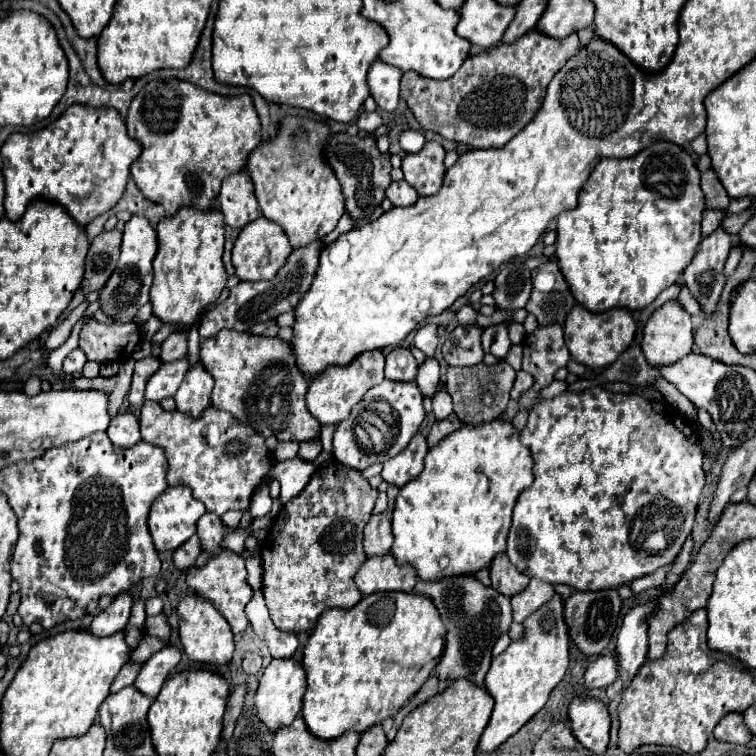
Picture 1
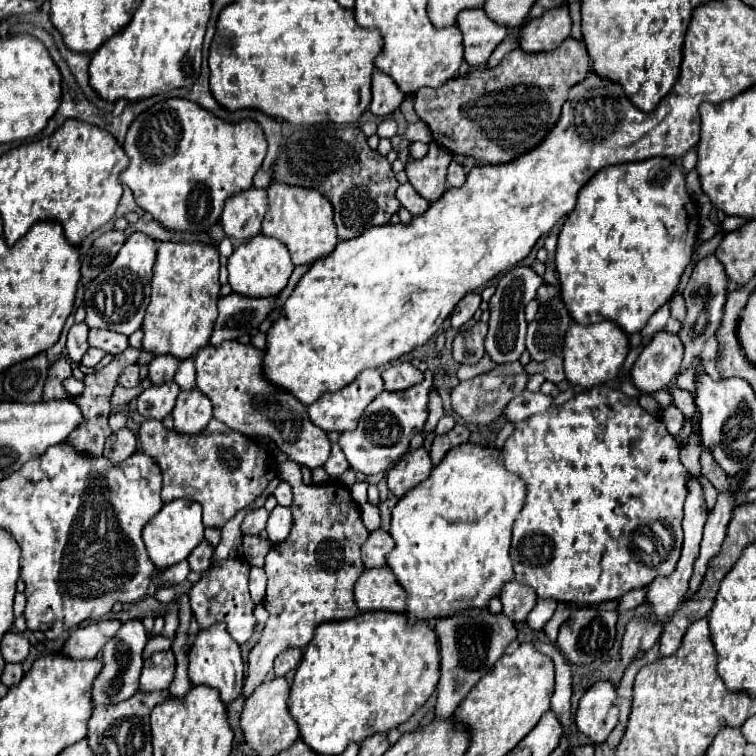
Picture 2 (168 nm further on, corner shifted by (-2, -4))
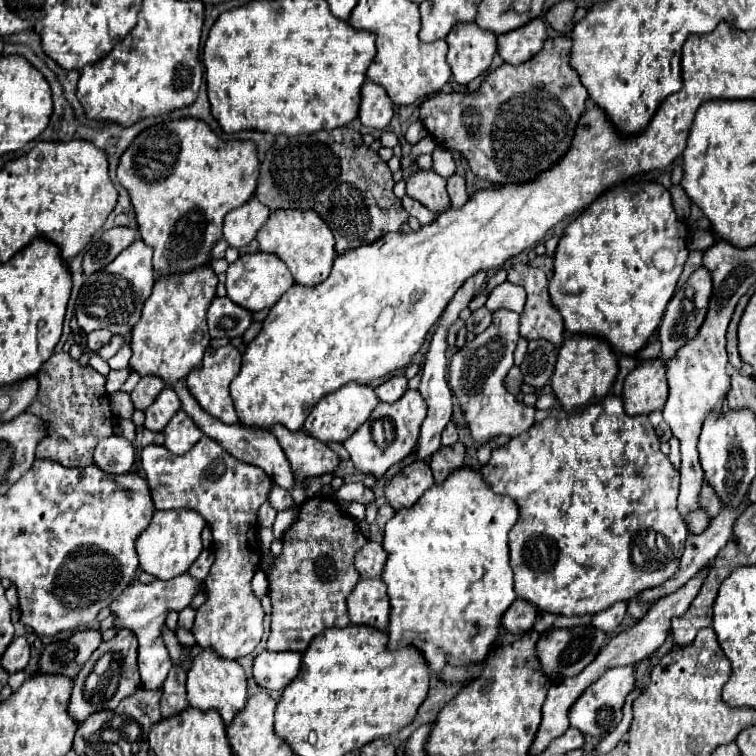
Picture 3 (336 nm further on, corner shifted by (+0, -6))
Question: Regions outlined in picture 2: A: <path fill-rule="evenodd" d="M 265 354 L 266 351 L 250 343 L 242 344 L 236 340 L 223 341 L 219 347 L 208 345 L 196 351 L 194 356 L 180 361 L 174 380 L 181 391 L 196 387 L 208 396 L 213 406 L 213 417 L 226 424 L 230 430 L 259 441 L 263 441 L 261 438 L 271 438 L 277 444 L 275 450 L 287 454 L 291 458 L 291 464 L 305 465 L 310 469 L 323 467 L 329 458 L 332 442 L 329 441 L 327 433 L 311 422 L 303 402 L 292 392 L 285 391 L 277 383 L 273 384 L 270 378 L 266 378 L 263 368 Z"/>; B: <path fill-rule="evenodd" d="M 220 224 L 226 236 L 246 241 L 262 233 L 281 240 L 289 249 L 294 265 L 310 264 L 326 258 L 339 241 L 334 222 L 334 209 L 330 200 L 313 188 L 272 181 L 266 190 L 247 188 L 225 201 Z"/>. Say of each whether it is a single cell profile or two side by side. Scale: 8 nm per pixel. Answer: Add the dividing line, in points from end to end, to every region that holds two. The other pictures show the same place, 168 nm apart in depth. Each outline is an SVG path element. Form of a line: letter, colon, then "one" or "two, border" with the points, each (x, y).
A: two, border (194, 356), (195, 371), (196, 386)
B: two, border (266, 190), (267, 208), (261, 220), (260, 230), (262, 232)

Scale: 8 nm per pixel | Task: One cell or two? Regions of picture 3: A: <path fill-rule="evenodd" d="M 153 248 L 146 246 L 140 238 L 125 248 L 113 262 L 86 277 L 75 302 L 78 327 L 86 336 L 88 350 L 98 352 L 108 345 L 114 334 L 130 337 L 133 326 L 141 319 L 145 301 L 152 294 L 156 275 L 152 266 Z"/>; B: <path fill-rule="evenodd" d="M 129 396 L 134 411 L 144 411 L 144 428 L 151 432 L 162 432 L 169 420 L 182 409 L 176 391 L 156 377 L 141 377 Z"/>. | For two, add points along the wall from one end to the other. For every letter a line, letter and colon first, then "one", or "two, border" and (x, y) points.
A: two, border (88, 334), (97, 328), (105, 328), (112, 334)
B: two, border (166, 387), (154, 399), (144, 411)

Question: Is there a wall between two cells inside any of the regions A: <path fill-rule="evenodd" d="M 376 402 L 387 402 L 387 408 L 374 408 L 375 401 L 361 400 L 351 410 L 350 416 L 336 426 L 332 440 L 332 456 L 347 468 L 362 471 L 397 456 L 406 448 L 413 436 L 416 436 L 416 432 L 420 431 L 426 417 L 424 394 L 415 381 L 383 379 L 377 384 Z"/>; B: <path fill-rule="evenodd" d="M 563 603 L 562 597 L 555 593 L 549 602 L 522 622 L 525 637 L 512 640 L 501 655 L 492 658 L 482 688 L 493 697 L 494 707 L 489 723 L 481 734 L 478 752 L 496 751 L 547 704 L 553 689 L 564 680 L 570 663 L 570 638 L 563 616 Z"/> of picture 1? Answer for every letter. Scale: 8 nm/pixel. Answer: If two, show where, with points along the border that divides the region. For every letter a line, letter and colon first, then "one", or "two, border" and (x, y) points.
A: one
B: one

